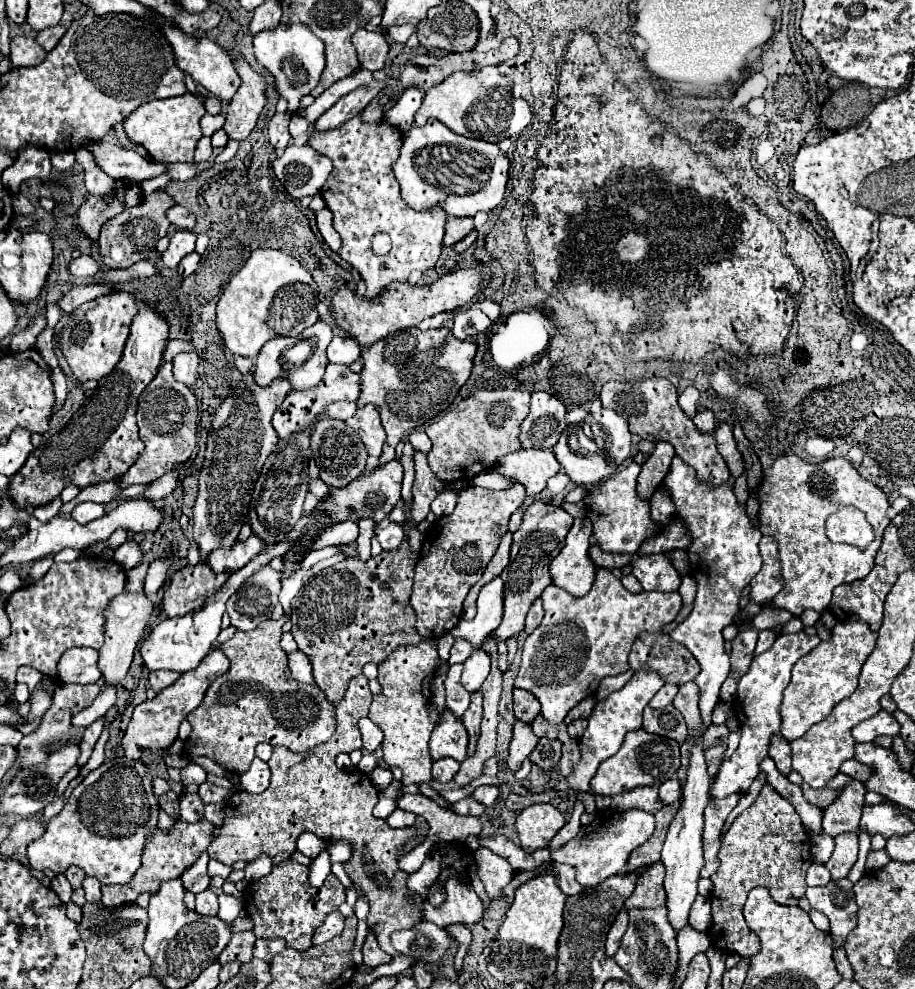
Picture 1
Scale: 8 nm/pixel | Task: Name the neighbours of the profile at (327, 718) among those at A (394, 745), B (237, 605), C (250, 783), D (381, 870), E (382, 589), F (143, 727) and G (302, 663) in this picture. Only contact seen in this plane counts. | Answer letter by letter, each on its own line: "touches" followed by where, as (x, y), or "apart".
A: apart
B: touches (253, 628)
C: touches (249, 767)
D: touches (316, 744)
E: touches (324, 693)
F: touches (213, 681)
G: touches (291, 673)

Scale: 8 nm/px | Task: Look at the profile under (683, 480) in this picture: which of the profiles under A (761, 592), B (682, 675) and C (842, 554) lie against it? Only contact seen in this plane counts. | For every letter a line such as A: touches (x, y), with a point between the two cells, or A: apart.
A: touches (761, 558)
B: touches (689, 652)
C: touches (759, 528)

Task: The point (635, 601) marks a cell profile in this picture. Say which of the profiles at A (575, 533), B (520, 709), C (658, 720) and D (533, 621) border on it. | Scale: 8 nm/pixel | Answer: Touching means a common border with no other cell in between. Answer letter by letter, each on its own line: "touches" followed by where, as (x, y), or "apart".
A: touches (574, 594)
B: touches (533, 694)
C: apart
D: touches (542, 616)

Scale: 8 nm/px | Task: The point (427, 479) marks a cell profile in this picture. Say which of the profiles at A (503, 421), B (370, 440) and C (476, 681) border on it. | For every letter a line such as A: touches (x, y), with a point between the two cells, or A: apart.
A: touches (439, 478)
B: apart
C: apart

